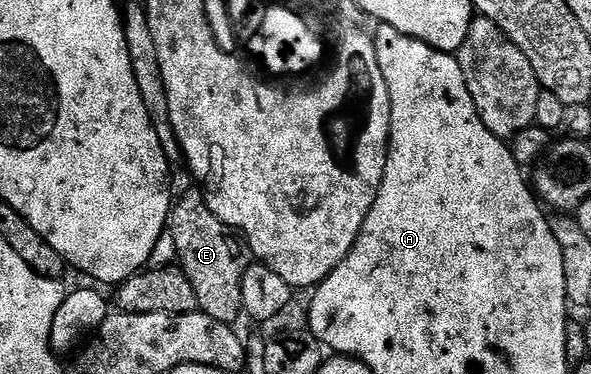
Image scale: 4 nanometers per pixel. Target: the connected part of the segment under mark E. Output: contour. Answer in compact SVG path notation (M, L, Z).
M190 187L184 190L178 197L181 198L178 201L176 198L172 202L169 211L167 232L173 237L179 268L187 275L191 287L195 287L195 299L197 300L198 310L216 321L233 323L233 320L237 316L241 317L243 313L241 305L243 294L240 288L243 287L244 273L251 264L250 258L247 256L246 246L243 244L242 238L234 230L224 225L210 211L200 188Z

